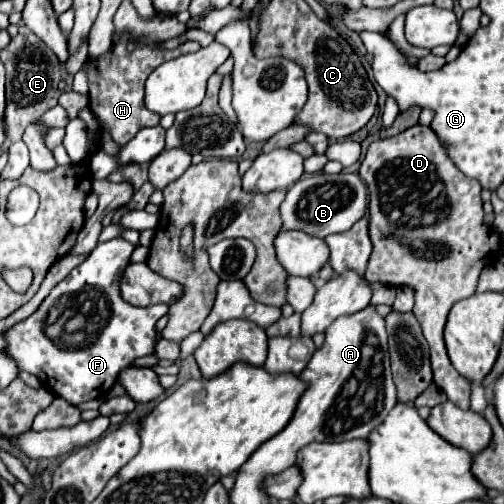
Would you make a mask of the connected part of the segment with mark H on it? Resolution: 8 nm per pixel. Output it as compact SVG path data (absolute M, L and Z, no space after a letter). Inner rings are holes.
M121 38L121 42L113 44L107 54L89 62L89 108L95 112L101 128L107 128L117 144L127 144L141 128L159 124L159 116L149 112L143 104L143 86L147 76L163 62L201 48L199 42L185 42L171 52L161 52L153 44L137 46L133 52L127 52L125 44L127 38Z

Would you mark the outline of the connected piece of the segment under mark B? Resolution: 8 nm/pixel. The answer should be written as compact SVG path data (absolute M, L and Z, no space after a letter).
M309 174L287 190L279 206L283 230L301 230L305 234L325 238L335 232L349 230L367 210L367 188L357 174Z

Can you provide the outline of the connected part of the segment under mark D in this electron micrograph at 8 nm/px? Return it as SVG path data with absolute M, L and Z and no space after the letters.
M413 126L393 138L385 138L385 140L377 140L377 142L371 142L369 148L367 148L367 156L365 160L361 162L361 168L359 168L359 176L365 180L367 188L369 188L369 194L371 194L371 200L369 200L369 236L371 236L371 242L373 242L373 254L369 258L369 264L367 264L367 272L365 272L365 278L369 282L381 282L381 284L387 284L387 286L409 286L415 290L415 308L413 308L413 314L417 316L421 328L423 328L423 336L427 338L429 342L429 348L431 348L431 368L433 368L433 382L447 394L447 398L457 404L459 408L467 410L469 408L469 380L465 376L459 376L459 372L455 372L453 364L449 362L449 356L447 356L447 350L445 350L445 344L443 344L443 328L445 328L445 322L447 322L447 316L449 316L449 310L453 308L455 302L463 300L463 298L469 298L473 292L475 292L475 286L477 286L477 278L479 278L479 272L495 262L501 254L501 238L489 228L483 224L483 200L481 200L481 184L477 180L471 180L467 178L453 162L451 158L445 154L445 150L439 146L437 142L437 136L435 132L429 128L429 126Z

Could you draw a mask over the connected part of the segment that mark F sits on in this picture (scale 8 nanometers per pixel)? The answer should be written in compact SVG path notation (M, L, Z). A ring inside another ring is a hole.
M121 236L107 242L99 242L95 250L85 258L85 262L73 268L69 276L51 290L51 294L29 318L17 322L3 334L7 348L1 352L5 356L11 356L19 370L35 374L37 378L41 378L41 384L45 388L51 388L55 396L61 396L75 406L93 398L101 398L101 394L107 394L107 390L111 390L111 386L117 382L115 378L121 370L125 370L135 358L149 356L153 352L155 340L159 336L155 324L169 310L167 306L135 308L121 300L119 284L125 268L131 264L133 250L135 246Z

